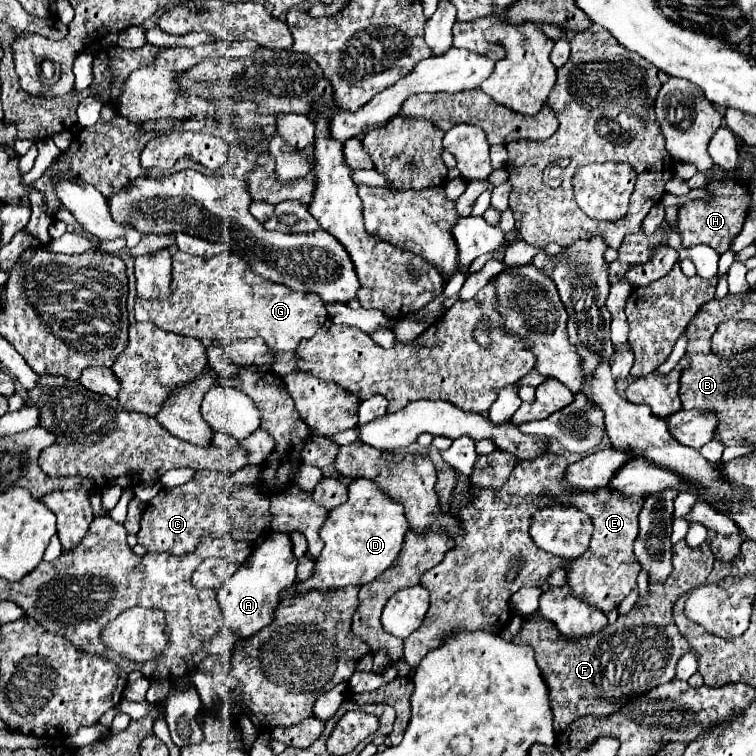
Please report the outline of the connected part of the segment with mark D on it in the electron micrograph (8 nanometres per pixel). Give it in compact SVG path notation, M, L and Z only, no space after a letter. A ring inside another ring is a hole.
M352 479L352 483L348 485L348 501L336 509L332 509L328 513L328 519L324 523L324 527L320 529L320 535L322 535L322 541L326 543L320 557L316 559L316 565L314 565L314 573L306 579L306 581L300 581L298 585L292 585L288 589L284 589L280 595L284 599L290 599L292 595L296 593L308 593L312 589L332 589L332 587L348 587L348 585L366 585L366 583L372 583L378 575L382 575L382 571L386 567L390 567L400 549L402 549L402 543L404 543L404 535L408 533L410 525L404 517L404 511L400 509L398 503L392 503L392 499L388 499L382 491L378 491L378 487L368 481L368 479Z

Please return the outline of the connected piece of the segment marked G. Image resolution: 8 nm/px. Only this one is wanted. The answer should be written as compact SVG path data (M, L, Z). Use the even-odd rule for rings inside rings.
M178 251L172 257L172 289L174 289L174 293L166 301L136 299L136 321L150 321L164 331L172 331L172 333L186 335L186 337L196 337L204 343L214 341L214 339L230 343L234 339L262 337L266 341L266 345L270 347L270 351L274 353L272 371L280 377L300 371L298 355L296 355L298 343L302 339L312 337L328 319L326 305L318 295L312 295L306 291L292 291L284 285L262 279L260 275L250 271L248 263L244 263L238 255L232 255L230 251L222 251L210 259L202 259L196 255Z

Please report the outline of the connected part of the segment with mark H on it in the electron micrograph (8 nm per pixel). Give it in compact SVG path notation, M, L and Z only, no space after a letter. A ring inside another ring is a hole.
M732 179L708 183L706 191L712 193L710 201L694 199L680 207L678 233L682 237L684 247L694 247L694 245L706 243L712 249L716 249L718 253L726 253L730 249L732 239L742 231L742 225L746 221L746 215L750 211L750 203L752 203L752 191L746 183L736 183Z

